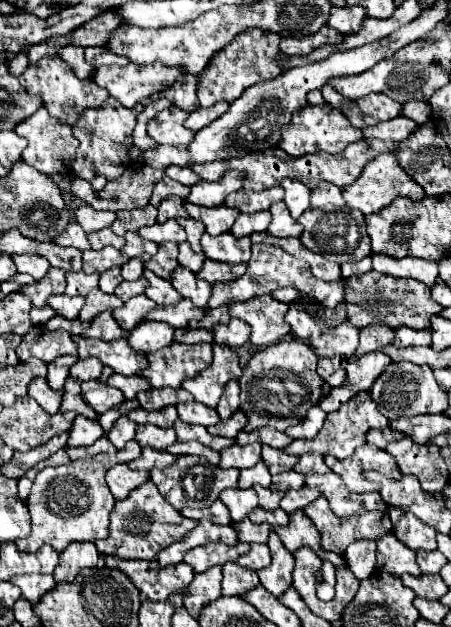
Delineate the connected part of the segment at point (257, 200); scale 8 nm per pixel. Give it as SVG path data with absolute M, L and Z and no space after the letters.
M281 186L263 190L263 192L243 192L243 190L239 190L239 192L231 192L225 198L225 206L231 206L231 208L245 212L245 214L255 214L255 212L261 212L261 210L269 210L271 204L281 202L283 196L285 196L285 190Z

